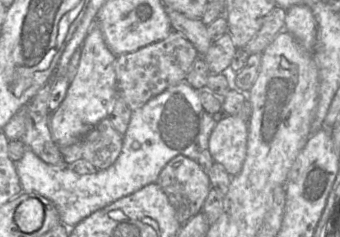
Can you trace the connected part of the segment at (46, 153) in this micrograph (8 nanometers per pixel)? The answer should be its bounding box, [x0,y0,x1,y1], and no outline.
[20,82,69,166]

